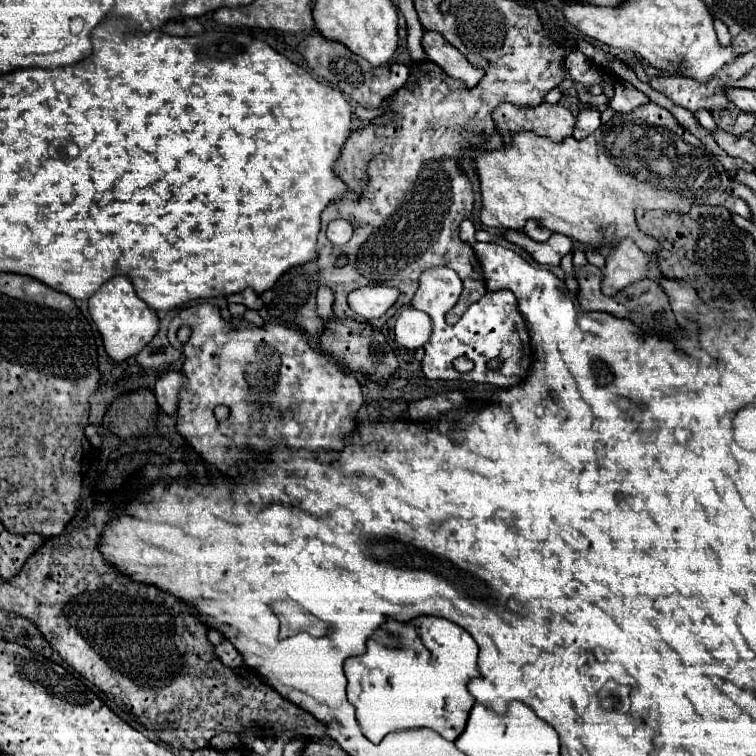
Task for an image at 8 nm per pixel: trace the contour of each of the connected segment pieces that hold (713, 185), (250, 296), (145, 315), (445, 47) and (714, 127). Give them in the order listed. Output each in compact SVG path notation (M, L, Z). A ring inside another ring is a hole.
M655 103L639 105L631 113L617 113L611 123L607 123L605 127L601 125L591 135L591 139L583 141L575 141L573 137L569 137L563 143L553 143L551 139L539 137L529 131L513 135L513 145L509 147L499 147L495 151L475 151L475 167L479 173L483 197L481 221L487 227L523 231L525 223L533 219L539 227L547 227L553 233L563 233L595 249L607 243L605 231L607 227L615 225L615 233L609 243L611 249L617 245L617 241L631 237L641 247L641 251L657 253L659 241L637 227L635 211L639 207L645 211L685 213L695 203L705 203L721 205L745 219L753 219L747 201L729 193L731 177L727 175L723 165L711 153L707 153L705 145L693 133L683 129L667 109Z
M245 289L245 291L237 293L237 295L229 295L227 301L229 301L229 303L243 303L247 309L255 309L255 311L259 311L259 309L263 307L259 295L253 293L253 291L249 291L249 289Z
M125 275L109 279L91 299L89 299L89 315L95 321L103 343L105 351L111 359L115 361L125 361L133 355L137 355L159 331L159 319L153 309L149 309L135 293L131 281Z
M425 31L423 35L423 49L429 61L437 63L449 77L463 81L465 87L475 87L481 77L485 75L483 69L471 65L463 53L459 53L453 45L449 45L439 33Z
M697 111L695 117L697 117L697 121L701 123L701 127L707 129L709 133L717 133L717 131L719 131L719 125L715 123L715 119L713 119L707 111Z

